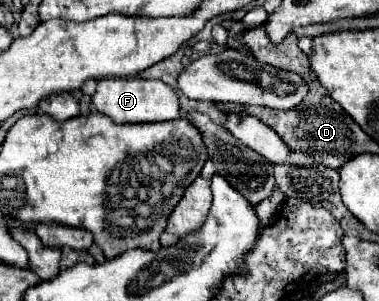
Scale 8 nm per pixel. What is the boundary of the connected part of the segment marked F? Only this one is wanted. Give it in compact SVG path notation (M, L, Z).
M101 78L97 82L97 92L91 96L97 112L109 116L117 124L135 122L163 122L175 120L179 116L179 96L177 92L161 80L145 78Z

